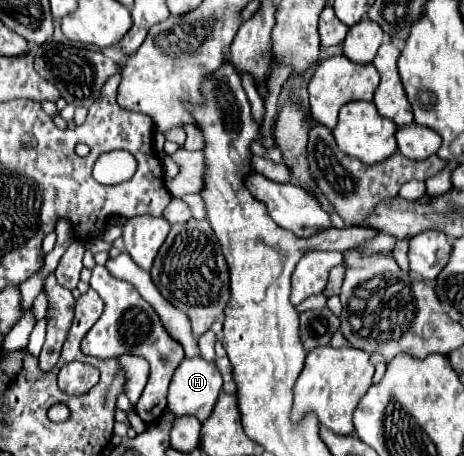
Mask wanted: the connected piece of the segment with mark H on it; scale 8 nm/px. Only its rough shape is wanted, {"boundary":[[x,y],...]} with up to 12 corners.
{"boundary":[[202,355],[184,357],[170,383],[176,417],[210,415],[222,375]]}

